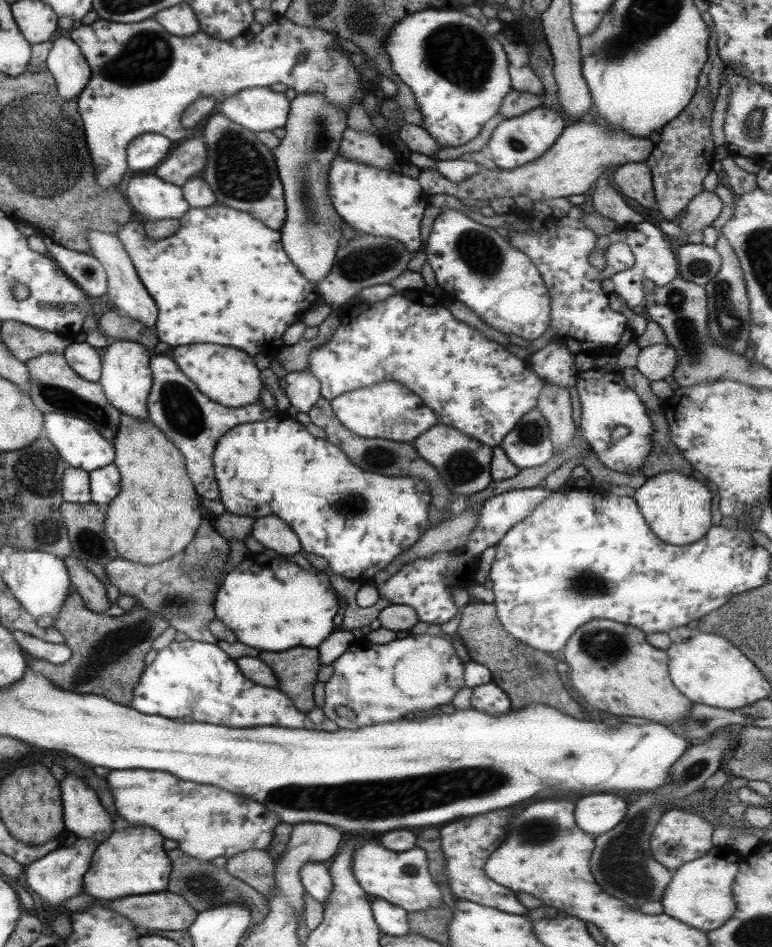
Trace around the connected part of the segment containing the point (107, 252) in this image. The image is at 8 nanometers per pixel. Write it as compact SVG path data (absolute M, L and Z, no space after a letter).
M87 230L85 237L87 237L87 243L89 243L91 256L101 263L105 271L107 278L107 300L113 303L115 310L119 314L129 316L129 318L141 322L148 330L154 330L157 318L157 306L155 306L153 299L149 296L143 284L141 284L139 277L136 276L135 267L127 256L127 252L125 252L121 241L119 241L116 235L105 234L95 230Z

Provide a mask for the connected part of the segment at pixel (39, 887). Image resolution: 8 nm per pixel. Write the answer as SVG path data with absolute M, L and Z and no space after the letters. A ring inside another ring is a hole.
M79 838L72 846L59 847L45 854L45 857L25 866L22 884L35 899L41 898L51 912L59 910L62 906L61 903L67 898L73 898L77 894L82 896L83 876L91 864L91 857L93 857L93 852L98 844L88 839Z

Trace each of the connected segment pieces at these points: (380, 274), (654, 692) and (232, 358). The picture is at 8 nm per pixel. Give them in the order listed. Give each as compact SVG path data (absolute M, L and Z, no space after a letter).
M361 233L357 238L338 247L331 271L321 278L321 281L317 281L316 289L325 304L342 308L345 302L352 300L362 288L375 286L375 284L389 284L392 278L407 270L407 262L411 258L415 258L415 254L409 252L397 240Z
M593 619L573 630L560 654L563 654L563 660L571 668L571 674L569 674L571 686L593 708L611 712L617 716L647 718L651 722L662 725L675 724L677 720L687 716L692 702L673 686L667 672L668 658L665 650L649 645L645 641L645 635L643 631L631 625L605 619Z
M200 343L173 347L171 359L206 398L221 406L229 408L241 408L254 404L261 395L261 386L264 386L259 379L259 370L247 353L227 346Z

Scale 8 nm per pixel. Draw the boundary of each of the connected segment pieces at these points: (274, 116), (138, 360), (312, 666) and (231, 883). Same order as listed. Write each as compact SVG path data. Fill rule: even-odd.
M270 87L237 91L217 104L219 114L250 132L271 132L284 128L290 101Z
M120 339L109 341L104 352L98 382L101 384L107 403L125 416L145 420L148 418L146 405L153 380L149 371L151 353L135 342Z
M293 647L278 653L261 651L259 660L277 676L281 691L300 712L314 708L313 685L317 682L319 652L316 648Z
M178 847L165 852L166 856L169 857L169 861L171 861L172 869L170 871L167 890L173 894L181 895L181 898L185 898L185 902L195 912L207 911L217 908L217 906L223 906L225 902L237 900L237 902L241 902L241 906L245 906L249 910L253 925L265 919L267 911L269 911L267 898L241 882L241 880L229 875L224 868L215 867L211 864L211 861L201 861L197 858L189 857L187 854L181 853Z

